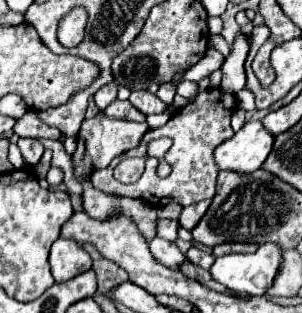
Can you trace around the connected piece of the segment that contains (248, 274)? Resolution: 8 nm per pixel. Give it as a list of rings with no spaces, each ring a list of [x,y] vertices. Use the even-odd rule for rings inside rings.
[[[273,243],[261,245],[255,253],[231,253],[217,257],[211,271],[211,277],[231,291],[265,295],[277,267],[281,263],[281,249]]]

